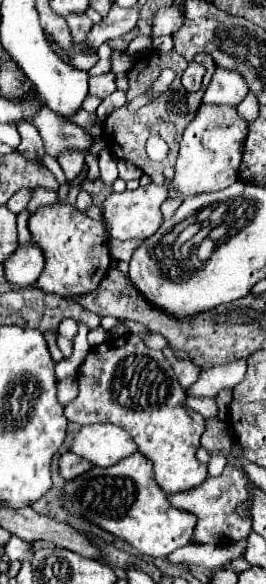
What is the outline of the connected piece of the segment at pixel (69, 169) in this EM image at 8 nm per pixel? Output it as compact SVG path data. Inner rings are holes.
M65 151L63 155L59 155L57 161L63 167L67 181L71 181L71 179L79 177L83 163L85 163L85 157L83 157L83 153L77 153L77 151Z

